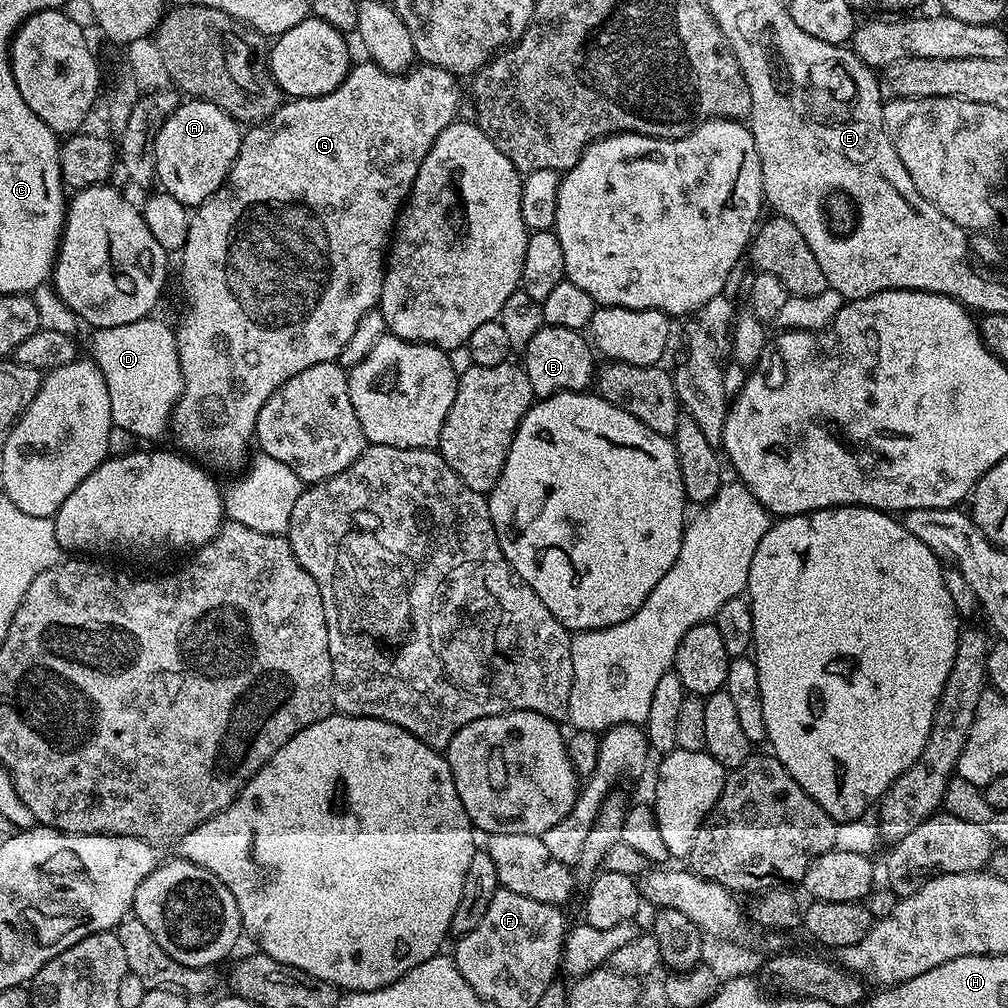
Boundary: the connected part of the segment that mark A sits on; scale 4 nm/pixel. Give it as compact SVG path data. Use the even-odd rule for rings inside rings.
M195 98L185 99L166 118L166 122L158 130L156 139L156 180L165 193L172 195L185 206L205 204L209 198L228 180L232 173L234 162L238 158L240 141L242 139L241 125L237 124L226 110L214 106L205 100Z

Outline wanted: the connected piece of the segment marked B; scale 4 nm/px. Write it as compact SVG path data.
M540 328L538 334L534 334L534 338L530 338L530 342L522 350L522 356L524 373L526 378L530 378L532 394L536 398L591 389L598 372L597 357L591 343L580 332L569 328Z

